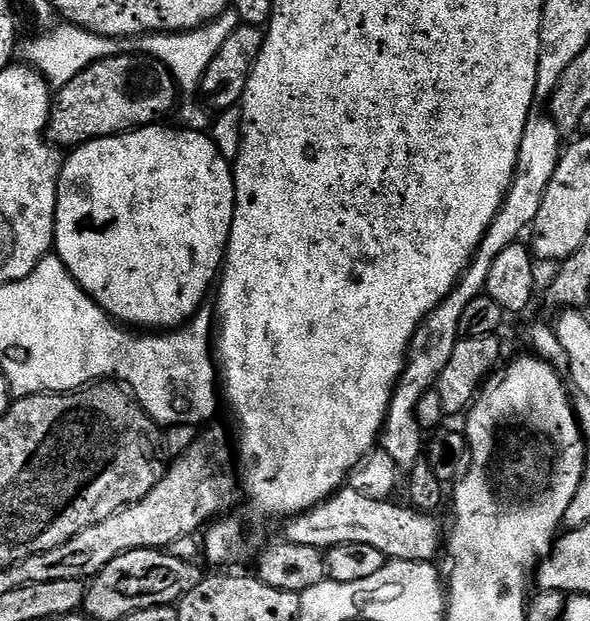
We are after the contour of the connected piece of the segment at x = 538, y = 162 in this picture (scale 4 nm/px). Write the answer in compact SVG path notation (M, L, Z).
M531 111L528 122L524 126L524 138L520 138L520 150L514 177L510 189L502 200L502 209L482 235L482 241L464 274L458 279L458 285L422 319L422 324L410 340L410 351L406 358L406 369L394 388L390 399L390 409L386 412L386 424L382 427L380 437L381 451L388 453L398 463L399 469L410 470L424 456L424 429L418 425L416 406L420 406L420 398L428 394L437 385L444 366L448 366L448 358L452 358L452 350L456 350L460 335L458 327L468 304L486 291L488 274L496 263L496 258L508 246L519 243L523 239L522 231L533 225L536 214L540 214L540 205L544 202L544 194L548 194L548 182L552 182L552 174L556 174L558 157L564 151L564 134L556 126L556 122L545 111Z

